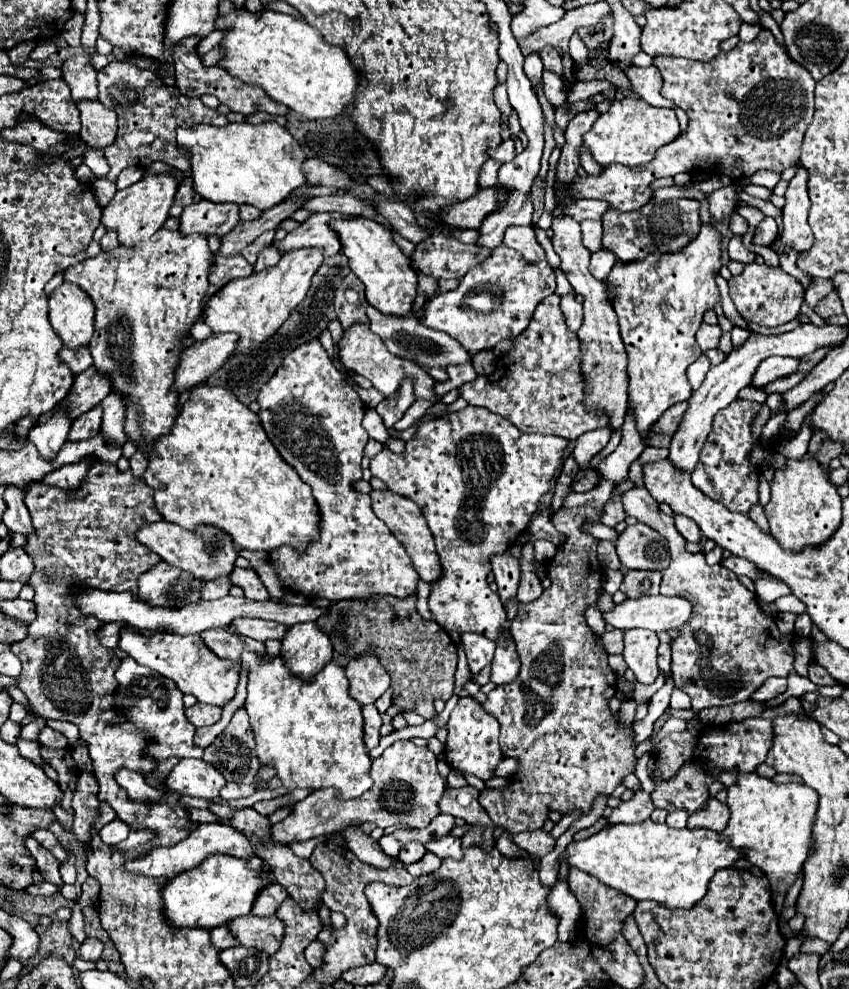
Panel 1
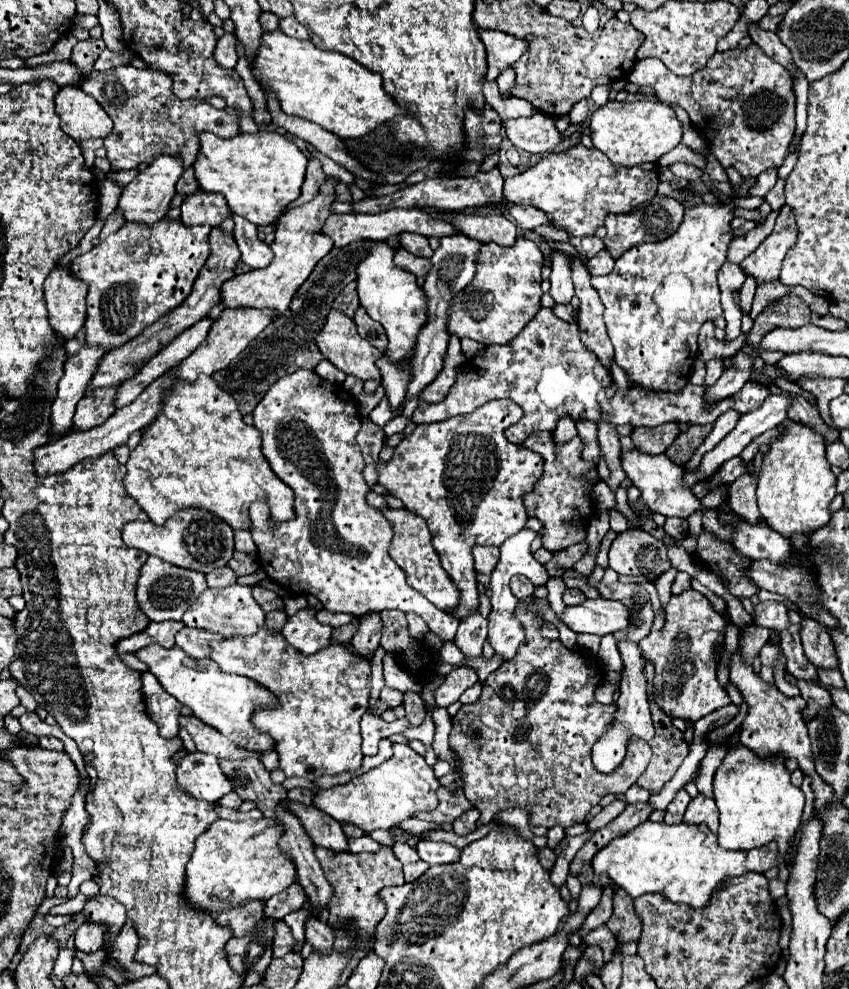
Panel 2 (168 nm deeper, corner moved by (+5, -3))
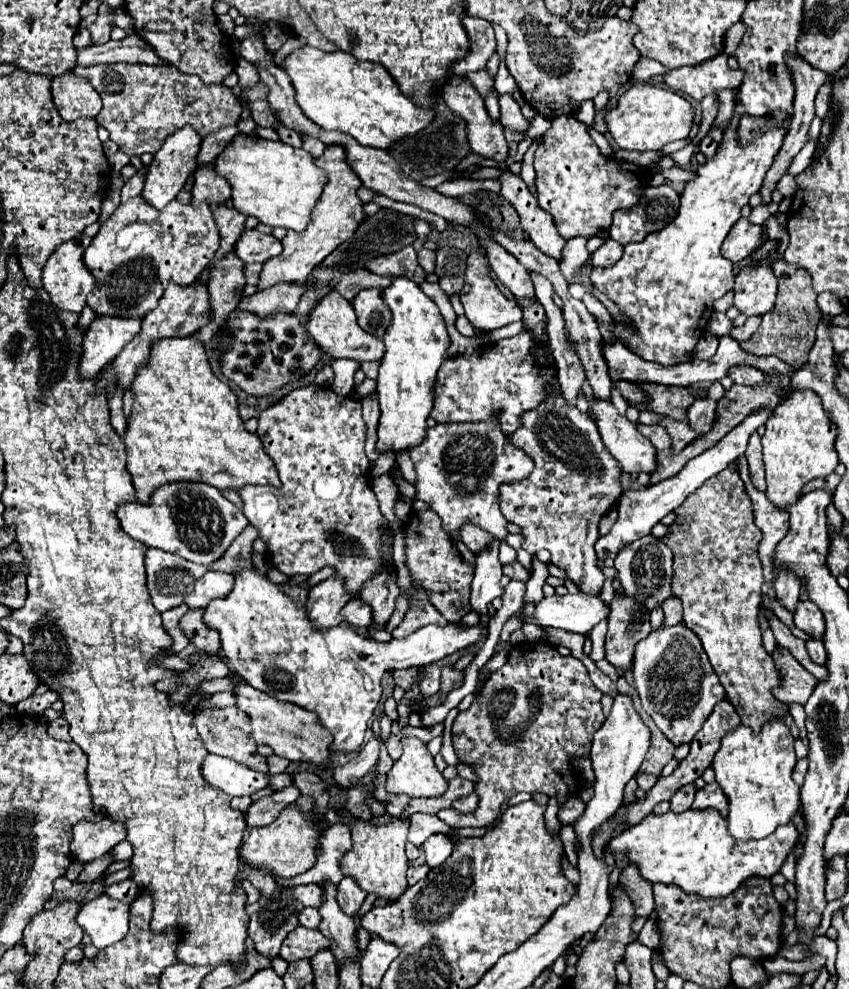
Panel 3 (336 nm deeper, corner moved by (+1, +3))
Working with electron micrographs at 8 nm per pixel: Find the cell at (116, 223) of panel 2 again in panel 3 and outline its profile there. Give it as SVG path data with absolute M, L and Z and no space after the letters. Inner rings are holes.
M143 166L141 170L137 170L137 174L125 182L125 186L123 186L123 190L121 190L121 200L127 200L127 198L133 198L133 196L141 194L145 174L147 174L147 166Z

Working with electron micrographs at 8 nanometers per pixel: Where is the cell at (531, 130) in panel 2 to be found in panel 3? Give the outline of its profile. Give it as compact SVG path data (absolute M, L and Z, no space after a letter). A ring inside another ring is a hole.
M503 94L499 98L499 106L501 106L501 124L513 132L523 134L529 128L529 122L523 118L521 108L517 106L515 98L511 94Z

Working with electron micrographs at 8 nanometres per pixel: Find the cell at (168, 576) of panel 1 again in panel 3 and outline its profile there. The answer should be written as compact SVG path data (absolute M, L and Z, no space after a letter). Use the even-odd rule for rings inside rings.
M147 548L145 570L153 606L159 612L165 612L183 602L185 594L191 592L191 586L207 572L207 566L187 562L165 550Z

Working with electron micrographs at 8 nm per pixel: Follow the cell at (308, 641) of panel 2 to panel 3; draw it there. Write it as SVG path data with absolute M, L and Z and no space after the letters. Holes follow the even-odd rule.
M331 576L319 584L315 584L307 598L307 616L313 620L315 626L339 626L343 622L341 608L351 600L347 594L343 578Z

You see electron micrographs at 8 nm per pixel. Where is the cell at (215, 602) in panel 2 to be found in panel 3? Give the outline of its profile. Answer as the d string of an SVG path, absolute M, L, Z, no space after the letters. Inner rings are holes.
M207 570L207 574L203 574L199 582L195 582L193 592L187 594L185 604L189 608L205 608L211 600L227 596L231 588L233 588L233 574Z

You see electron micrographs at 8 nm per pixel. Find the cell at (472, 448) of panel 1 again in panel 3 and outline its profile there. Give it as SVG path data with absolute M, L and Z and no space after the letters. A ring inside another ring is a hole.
M435 424L427 428L427 438L423 444L415 446L409 454L417 470L417 498L427 502L431 510L439 514L445 532L455 534L465 522L473 522L499 540L507 538L509 532L505 526L509 522L499 510L499 486L527 478L533 470L533 460L523 450L509 444L507 436L497 424Z

